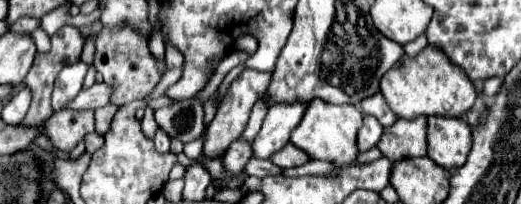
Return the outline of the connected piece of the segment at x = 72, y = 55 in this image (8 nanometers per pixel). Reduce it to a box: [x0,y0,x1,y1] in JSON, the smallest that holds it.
[22,25,82,127]

